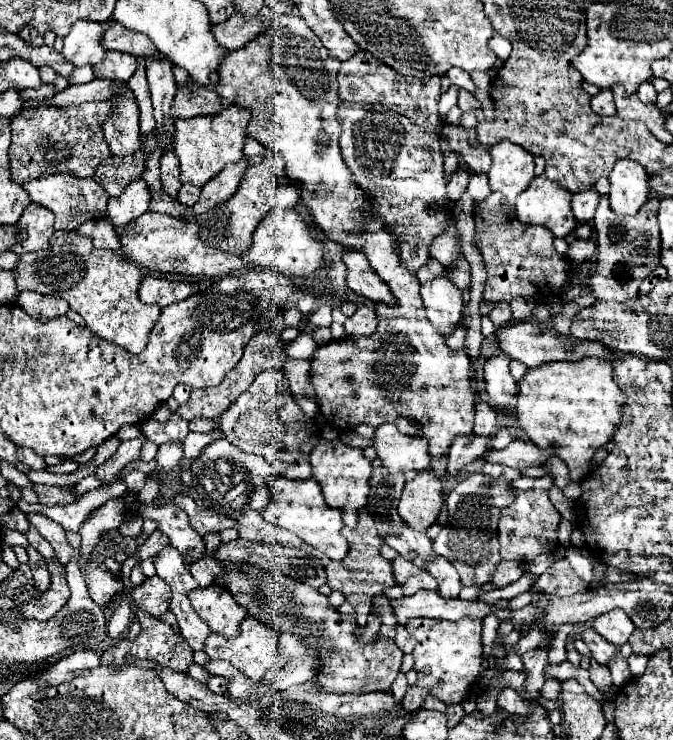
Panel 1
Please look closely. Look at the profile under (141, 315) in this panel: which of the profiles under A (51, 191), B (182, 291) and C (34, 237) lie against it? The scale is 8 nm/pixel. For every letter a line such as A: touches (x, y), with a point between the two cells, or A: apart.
A: touches (65, 230)
B: touches (142, 300)
C: touches (41, 249)

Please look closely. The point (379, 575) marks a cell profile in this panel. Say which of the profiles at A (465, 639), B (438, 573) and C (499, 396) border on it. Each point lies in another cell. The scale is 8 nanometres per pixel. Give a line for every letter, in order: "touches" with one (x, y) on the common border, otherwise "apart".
A: apart
B: apart
C: apart

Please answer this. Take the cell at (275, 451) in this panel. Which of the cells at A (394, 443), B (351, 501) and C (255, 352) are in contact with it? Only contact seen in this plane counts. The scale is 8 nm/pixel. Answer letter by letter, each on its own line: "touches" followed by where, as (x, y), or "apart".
A: apart
B: touches (309, 458)
C: touches (247, 387)

